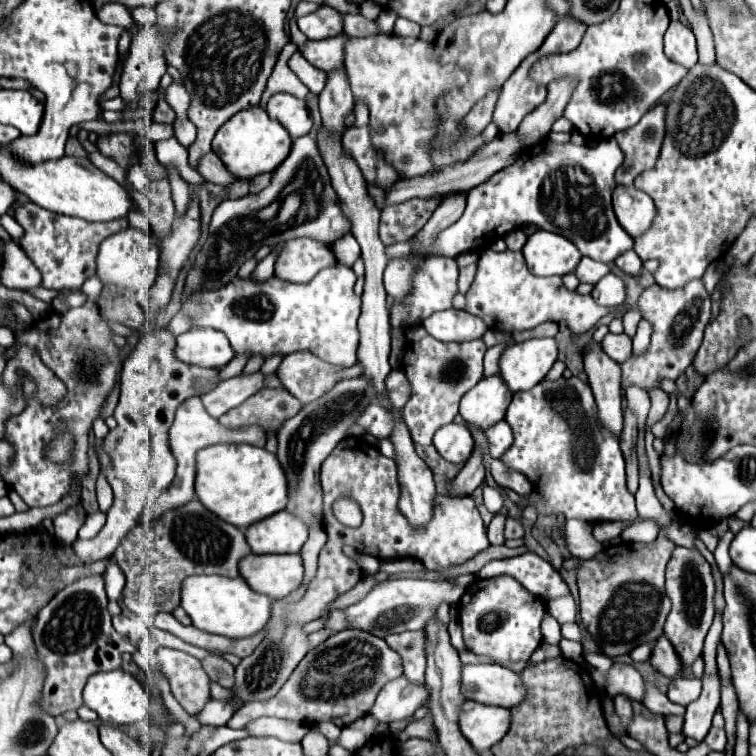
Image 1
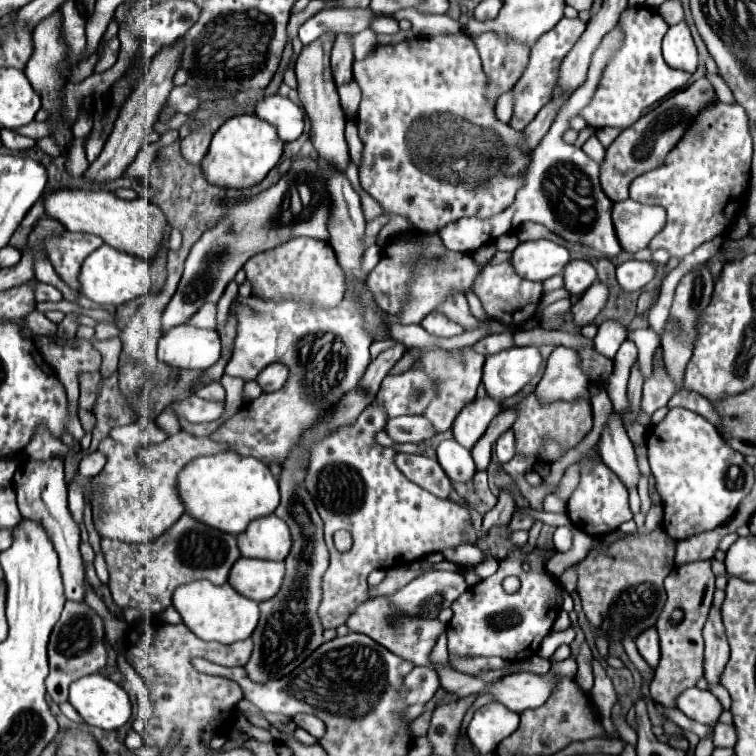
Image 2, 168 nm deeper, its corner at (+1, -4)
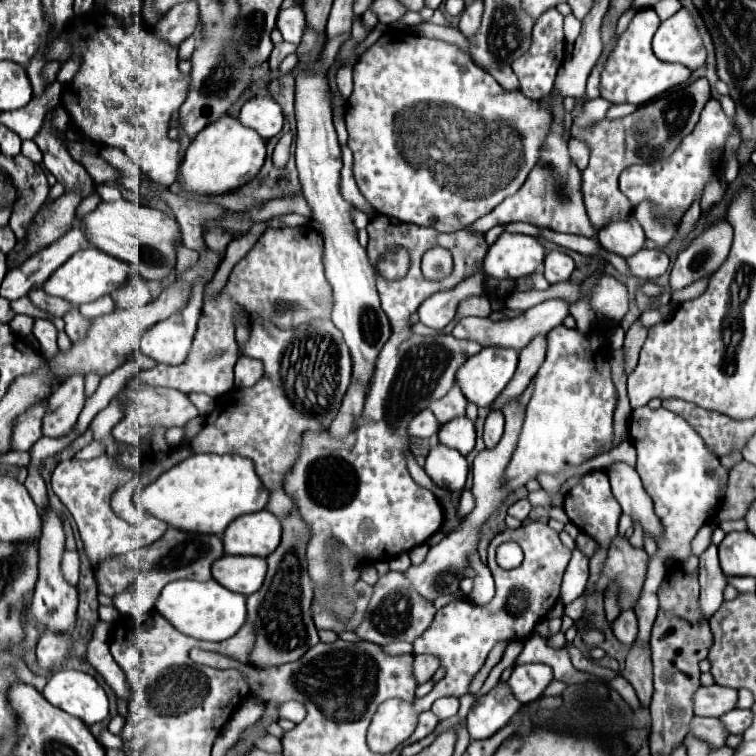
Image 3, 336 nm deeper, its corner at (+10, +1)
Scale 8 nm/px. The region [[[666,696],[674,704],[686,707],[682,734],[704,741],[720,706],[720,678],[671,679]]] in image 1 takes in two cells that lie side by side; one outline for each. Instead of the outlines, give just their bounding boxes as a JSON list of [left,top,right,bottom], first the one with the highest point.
[[682,676,720,741],[666,679,702,707]]

